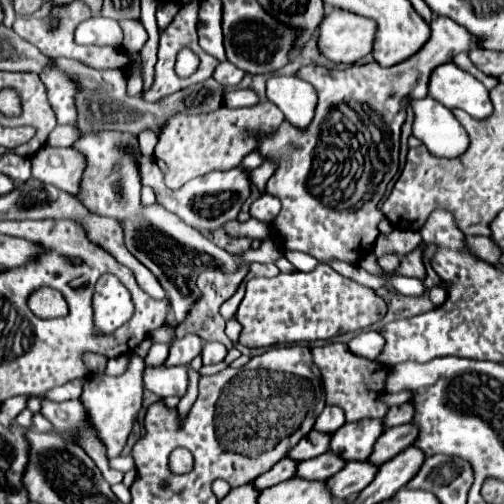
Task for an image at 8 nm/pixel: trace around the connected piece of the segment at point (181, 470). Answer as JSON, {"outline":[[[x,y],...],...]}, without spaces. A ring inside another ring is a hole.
{"outline":[[[177,448],[170,454],[170,470],[172,473],[184,474],[192,470],[193,455],[185,448]]]}

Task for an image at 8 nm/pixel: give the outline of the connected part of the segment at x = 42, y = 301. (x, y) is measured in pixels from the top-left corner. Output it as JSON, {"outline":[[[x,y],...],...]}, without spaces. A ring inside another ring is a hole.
{"outline":[[[40,289],[34,291],[28,299],[28,307],[44,319],[56,319],[56,317],[66,317],[68,315],[68,305],[64,297],[56,291],[50,289]]]}

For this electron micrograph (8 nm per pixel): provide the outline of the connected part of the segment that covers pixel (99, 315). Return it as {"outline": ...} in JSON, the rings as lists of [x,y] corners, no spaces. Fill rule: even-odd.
{"outline":[[[102,275],[94,293],[94,319],[102,333],[110,333],[132,317],[132,299],[114,275]]]}

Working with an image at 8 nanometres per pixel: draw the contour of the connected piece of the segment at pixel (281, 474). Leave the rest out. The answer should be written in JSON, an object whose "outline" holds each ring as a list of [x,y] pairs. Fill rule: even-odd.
{"outline":[[[284,457],[280,459],[270,471],[266,471],[264,475],[258,475],[254,481],[252,481],[252,487],[256,487],[256,491],[262,491],[262,489],[268,489],[280,481],[286,481],[294,475],[296,471],[296,463],[292,463],[292,459]]]}

